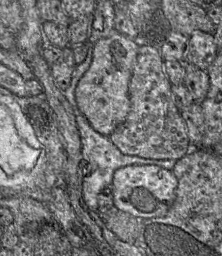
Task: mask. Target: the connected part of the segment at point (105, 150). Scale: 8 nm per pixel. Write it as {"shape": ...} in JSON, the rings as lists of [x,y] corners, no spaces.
{"shape":[[[89,46],[89,51],[85,60],[76,65],[74,73],[72,75],[72,79],[70,85],[67,89],[63,91],[63,94],[69,104],[71,105],[75,118],[76,124],[79,129],[80,139],[81,139],[81,152],[82,158],[84,161],[84,177],[82,181],[82,196],[86,205],[92,211],[98,211],[98,201],[97,196],[98,194],[107,187],[110,187],[113,180],[114,172],[122,167],[129,166],[129,165],[156,165],[167,170],[173,170],[174,165],[177,160],[158,160],[158,159],[149,159],[149,158],[142,158],[139,156],[131,156],[131,155],[124,155],[110,140],[109,137],[104,136],[98,132],[96,132],[86,117],[79,111],[76,100],[75,100],[75,89],[76,86],[81,79],[81,77],[85,74],[85,72],[90,67],[90,64],[93,59],[93,46]]]}

